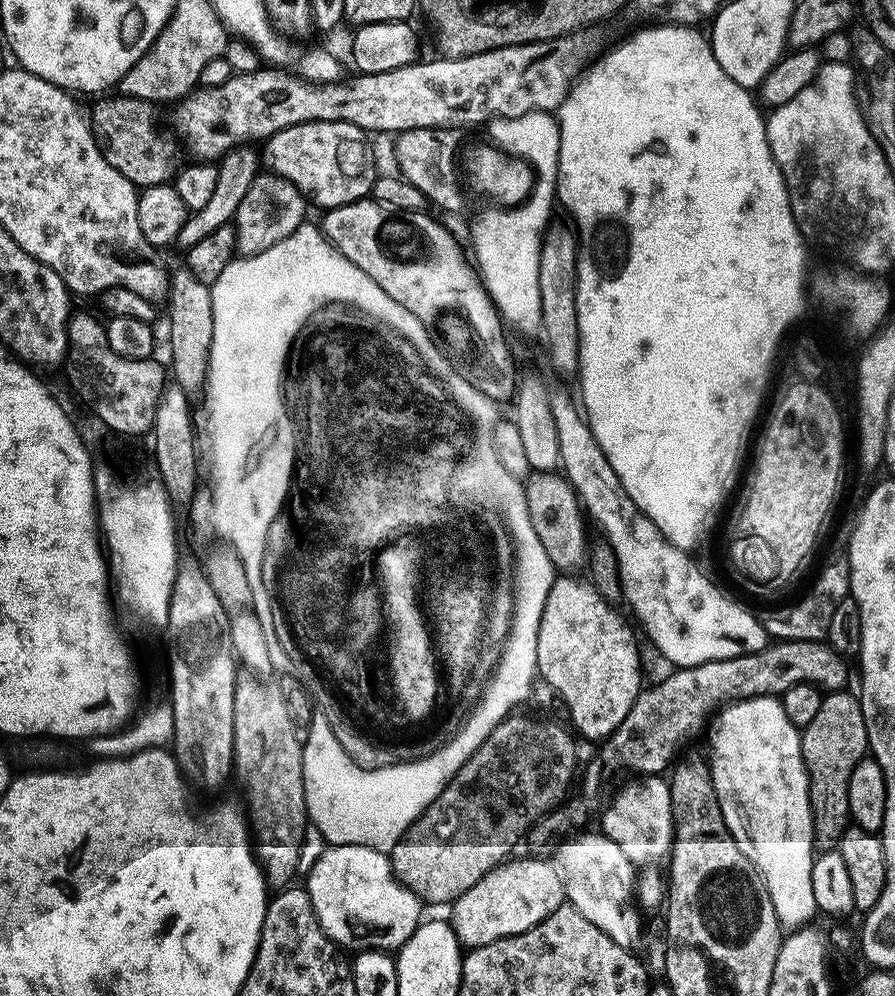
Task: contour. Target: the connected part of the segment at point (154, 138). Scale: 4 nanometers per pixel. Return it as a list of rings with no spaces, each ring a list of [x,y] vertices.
[[[113,96],[113,100],[98,101],[92,112],[90,108],[92,132],[96,135],[106,162],[110,162],[110,166],[114,166],[122,178],[140,190],[171,181],[178,168],[176,140],[160,125],[157,105],[153,101],[139,100],[133,96]]]

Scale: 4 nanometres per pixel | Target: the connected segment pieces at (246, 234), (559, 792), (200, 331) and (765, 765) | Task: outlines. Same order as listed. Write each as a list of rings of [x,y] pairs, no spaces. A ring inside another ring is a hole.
[[[268,170],[261,171],[254,182],[250,182],[250,190],[246,190],[246,198],[242,198],[234,217],[237,249],[241,253],[251,254],[277,244],[300,227],[305,219],[304,204],[306,205],[306,197],[285,176]]]
[[[520,715],[507,716],[495,728],[490,738],[486,738],[486,742],[474,750],[472,757],[452,775],[452,780],[440,791],[438,798],[430,802],[428,809],[400,835],[400,841],[391,848],[393,872],[425,905],[448,906],[457,897],[466,894],[474,882],[482,879],[507,857],[504,855],[522,840],[531,825],[548,815],[569,795],[568,787],[572,784],[572,775],[578,765],[577,741],[572,740],[573,733],[556,720]]]
[[[187,266],[171,269],[167,283],[168,294],[168,344],[172,347],[172,368],[181,389],[199,389],[205,383],[208,370],[208,351],[212,348],[214,310],[212,289],[203,284]]]
[[[775,695],[751,696],[748,700],[737,700],[721,707],[712,724],[712,789],[720,803],[724,824],[738,842],[738,850],[746,854],[748,861],[756,867],[756,873],[764,879],[770,902],[778,914],[781,929],[795,930],[805,927],[818,909],[814,902],[812,862],[814,833],[812,831],[812,807],[808,797],[808,772],[800,753],[800,732],[786,718],[786,710]]]

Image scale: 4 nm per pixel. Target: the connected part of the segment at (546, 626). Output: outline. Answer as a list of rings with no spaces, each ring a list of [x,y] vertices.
[[[564,576],[553,582],[546,598],[546,610],[542,610],[542,622],[538,626],[536,671],[539,679],[545,680],[564,699],[565,706],[572,711],[571,727],[577,733],[580,731],[580,736],[589,742],[597,742],[603,736],[604,739],[611,737],[642,692],[636,642],[631,630],[624,625],[623,618],[616,611],[613,605],[602,599],[591,583],[582,584],[576,578]]]

